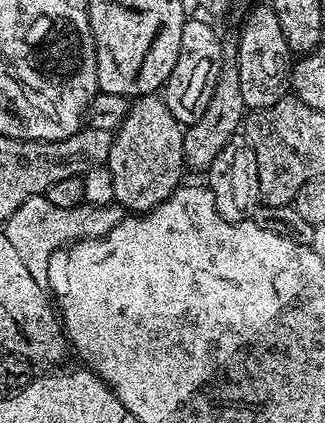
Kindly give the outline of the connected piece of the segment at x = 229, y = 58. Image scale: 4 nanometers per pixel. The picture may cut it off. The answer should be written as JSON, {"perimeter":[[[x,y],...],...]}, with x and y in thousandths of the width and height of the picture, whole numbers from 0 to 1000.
{"perimeter":[[[686,95],[677,113],[674,182],[665,187],[662,213],[628,260],[628,272],[588,296],[569,298],[560,326],[566,329],[566,366],[560,378],[569,397],[643,402],[689,348],[689,338],[717,326],[748,303],[751,279],[763,260],[751,243],[751,225],[738,225],[738,168],[732,165],[732,109],[717,95]]]}

